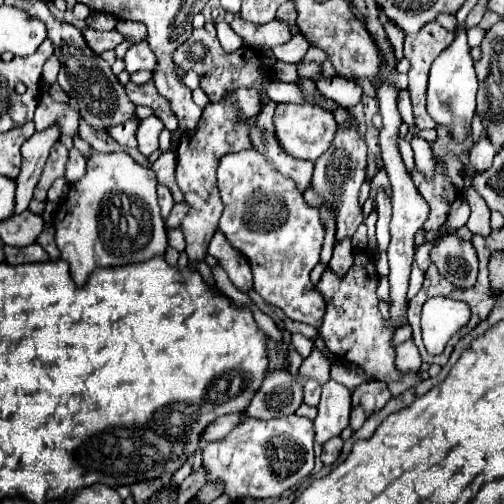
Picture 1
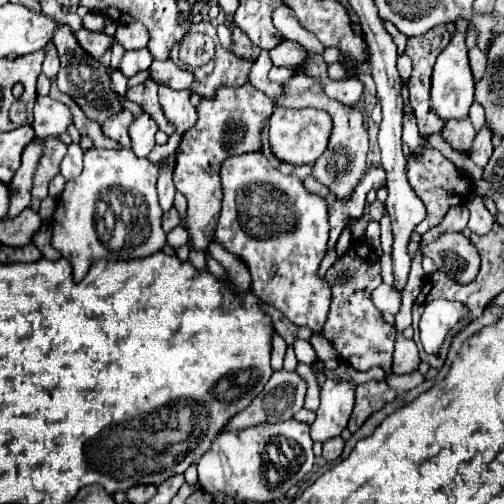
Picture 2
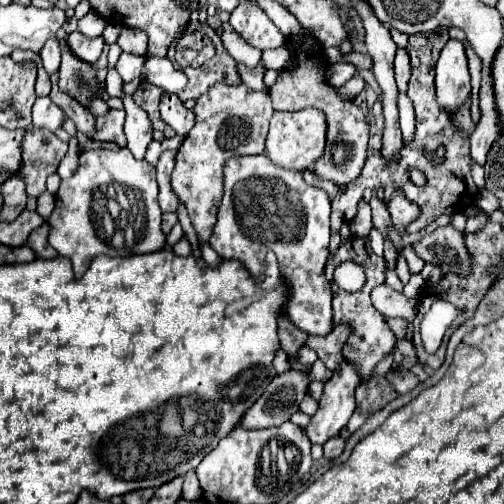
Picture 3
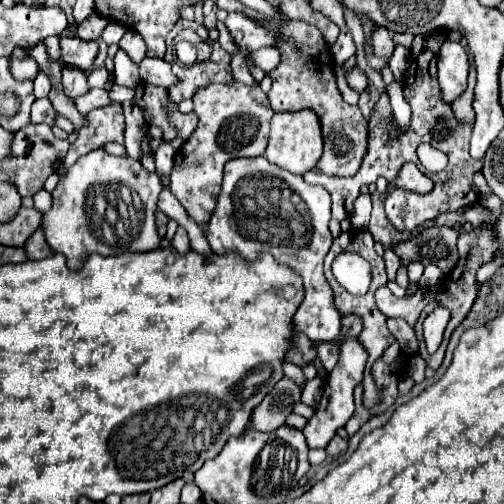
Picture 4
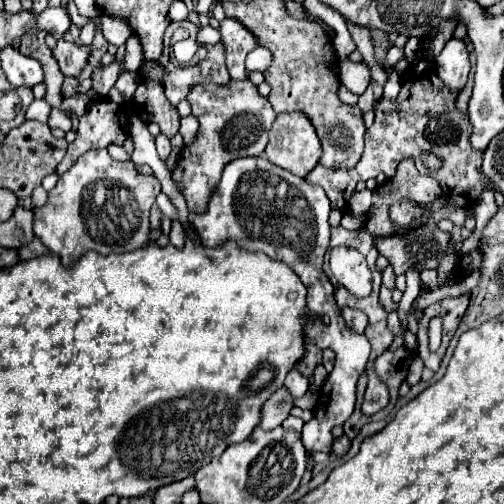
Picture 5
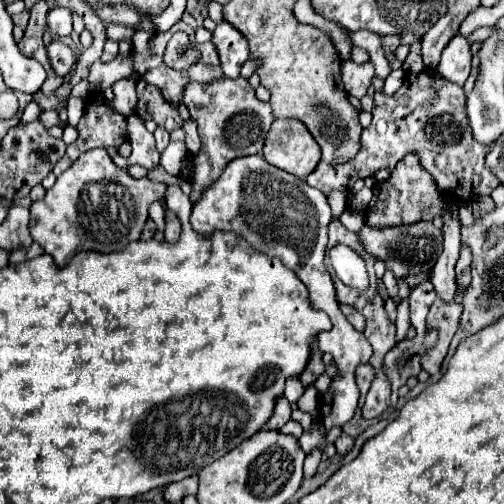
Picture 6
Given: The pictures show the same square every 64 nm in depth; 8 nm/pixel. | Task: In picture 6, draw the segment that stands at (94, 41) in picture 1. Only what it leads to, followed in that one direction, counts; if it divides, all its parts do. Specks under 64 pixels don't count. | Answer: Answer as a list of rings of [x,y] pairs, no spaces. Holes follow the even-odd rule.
[[[50,42],[46,44],[48,56],[50,56],[50,64],[54,68],[54,72],[58,76],[68,76],[76,64],[76,56],[72,52],[72,48],[68,48],[64,42]]]

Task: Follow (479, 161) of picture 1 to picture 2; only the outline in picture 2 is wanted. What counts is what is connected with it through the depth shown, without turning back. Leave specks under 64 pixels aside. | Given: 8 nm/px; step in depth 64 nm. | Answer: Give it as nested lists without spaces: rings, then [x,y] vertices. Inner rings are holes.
[[[484,126],[474,138],[474,144],[470,148],[470,158],[476,166],[484,168],[488,164],[490,156],[492,156],[492,132],[488,130],[488,126]]]

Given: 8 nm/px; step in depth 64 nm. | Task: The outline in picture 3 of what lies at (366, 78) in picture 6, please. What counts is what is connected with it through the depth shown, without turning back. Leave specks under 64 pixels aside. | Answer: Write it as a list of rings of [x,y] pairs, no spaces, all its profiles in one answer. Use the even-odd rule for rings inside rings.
[[[356,74],[356,76],[350,78],[344,86],[340,86],[336,92],[338,92],[344,100],[354,100],[362,90],[364,90],[364,80]]]

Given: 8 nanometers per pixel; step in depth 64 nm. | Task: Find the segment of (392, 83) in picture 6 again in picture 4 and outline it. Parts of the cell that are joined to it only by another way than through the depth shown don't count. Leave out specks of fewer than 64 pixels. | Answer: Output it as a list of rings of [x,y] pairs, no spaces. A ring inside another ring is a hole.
[[[396,82],[396,84],[392,84],[392,88],[386,90],[386,94],[390,96],[392,112],[394,112],[394,118],[396,118],[398,126],[406,128],[408,122],[410,122],[410,118],[412,118],[412,108],[410,108],[410,104],[406,102],[406,98],[402,94],[402,86]]]

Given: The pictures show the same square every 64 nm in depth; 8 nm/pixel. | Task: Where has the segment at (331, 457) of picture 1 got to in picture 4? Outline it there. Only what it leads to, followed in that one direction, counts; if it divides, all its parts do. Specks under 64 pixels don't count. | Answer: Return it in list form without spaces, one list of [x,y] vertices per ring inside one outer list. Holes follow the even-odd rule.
[[[338,434],[328,442],[328,446],[326,446],[326,454],[328,456],[340,456],[340,454],[344,454],[346,452],[346,448],[348,448],[348,440],[344,440],[344,438],[340,438]]]

